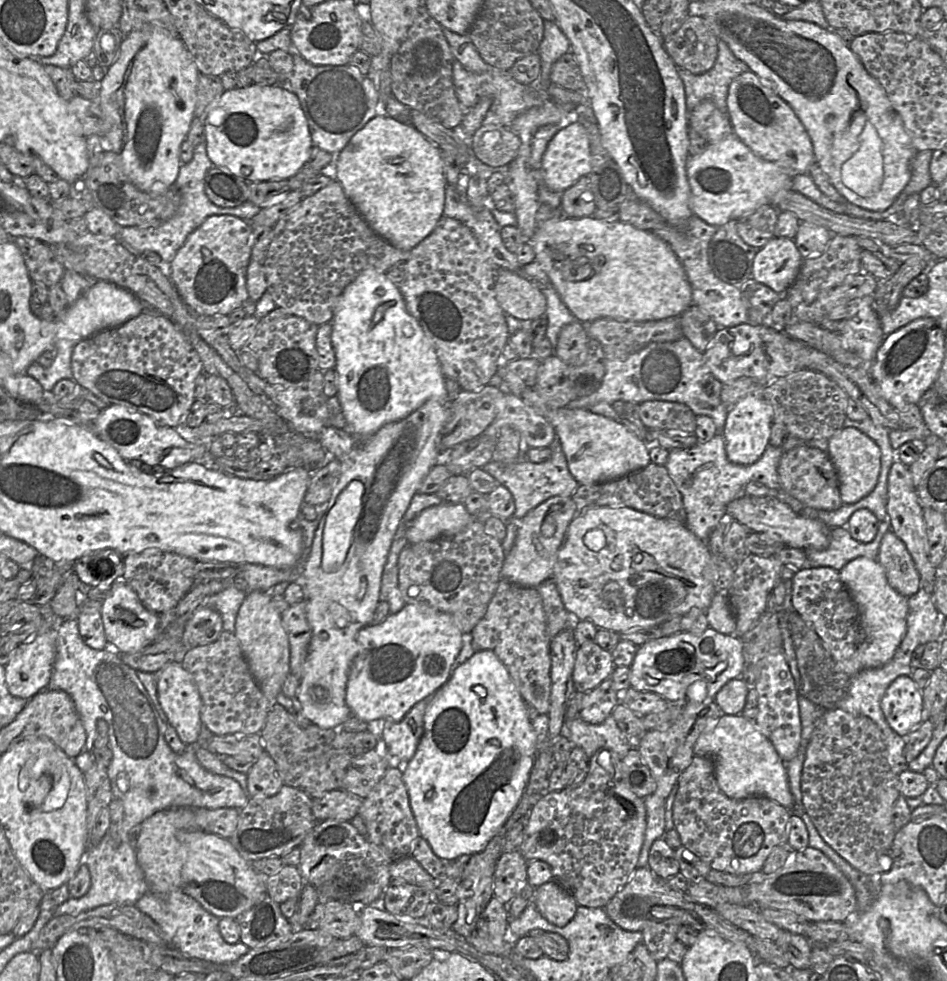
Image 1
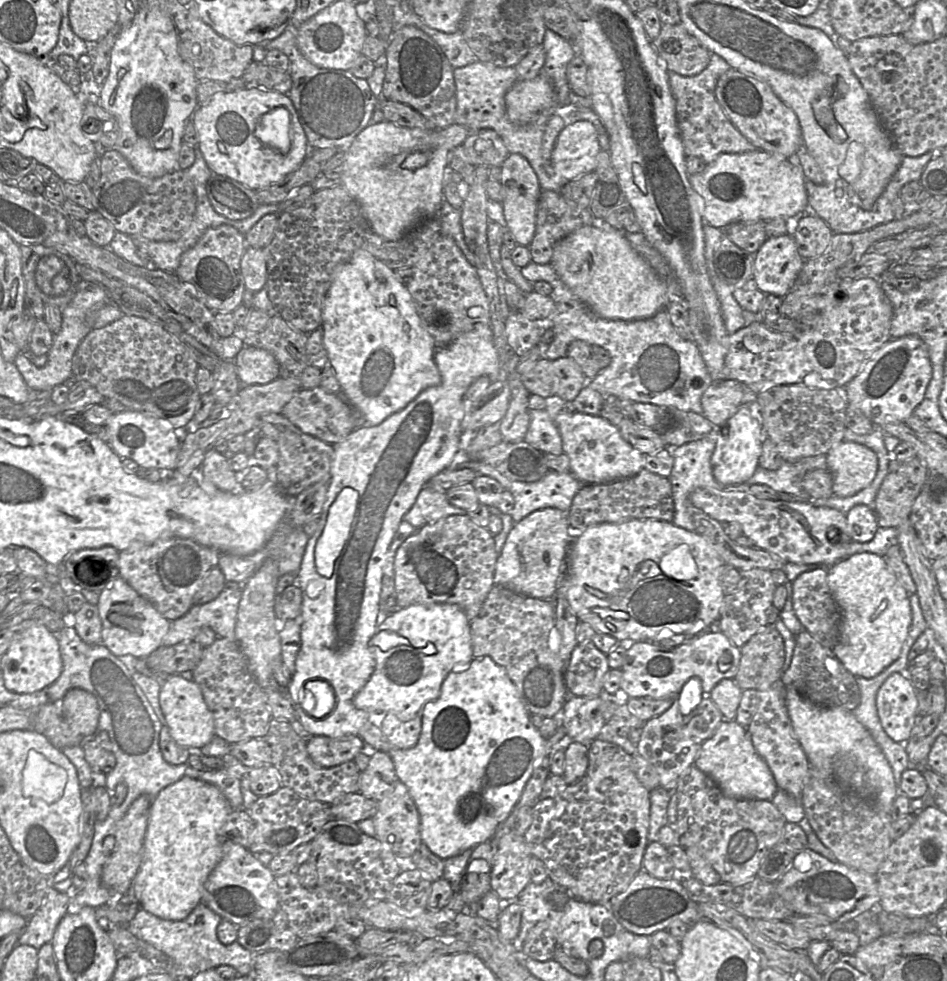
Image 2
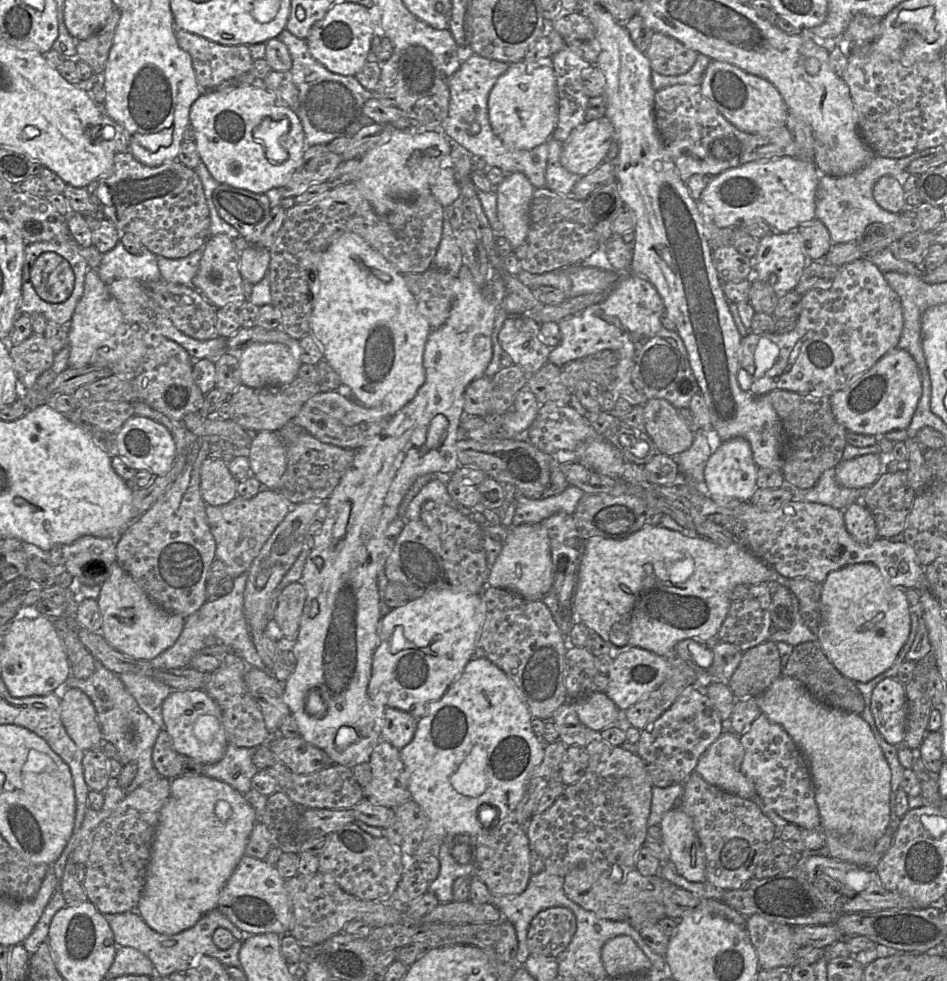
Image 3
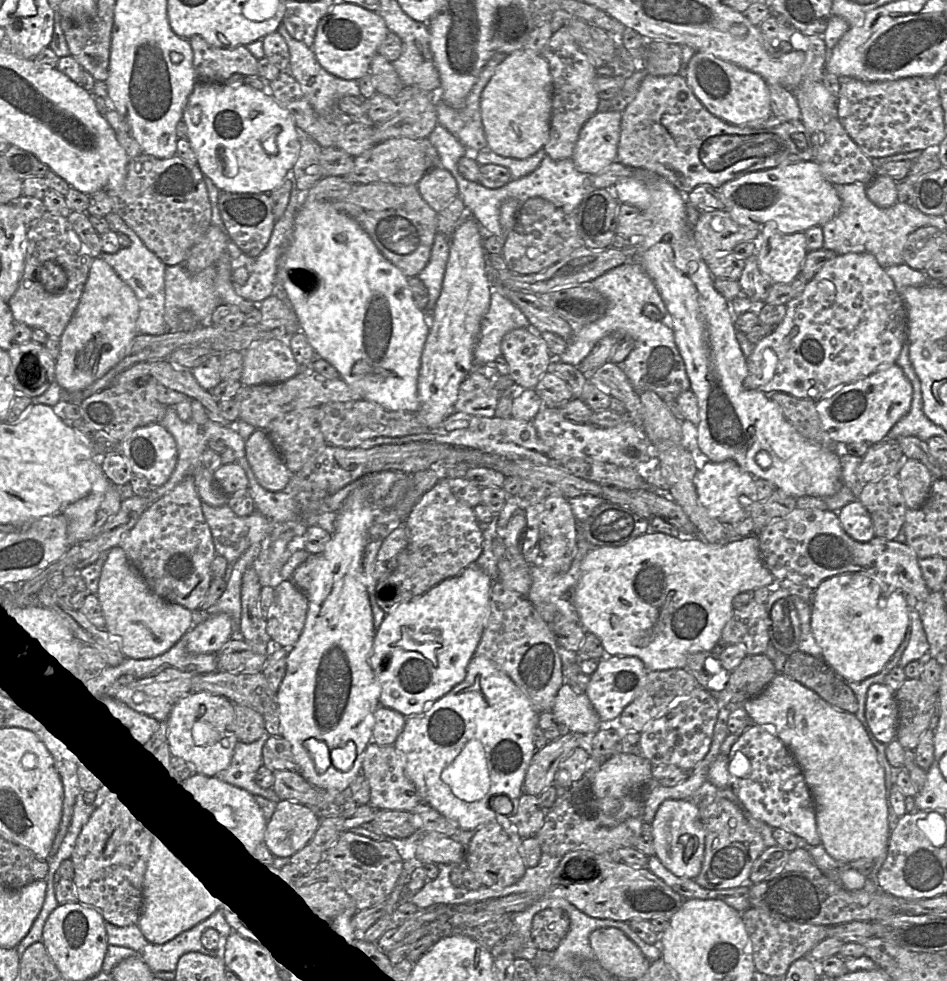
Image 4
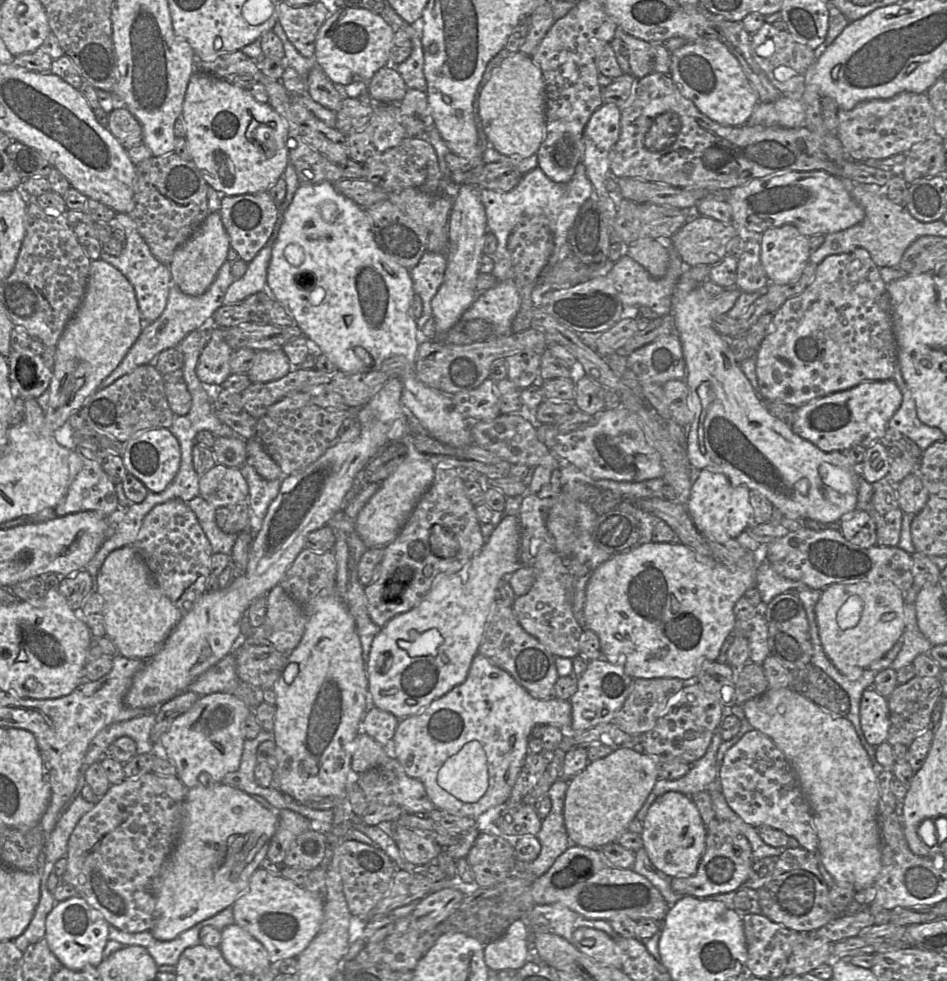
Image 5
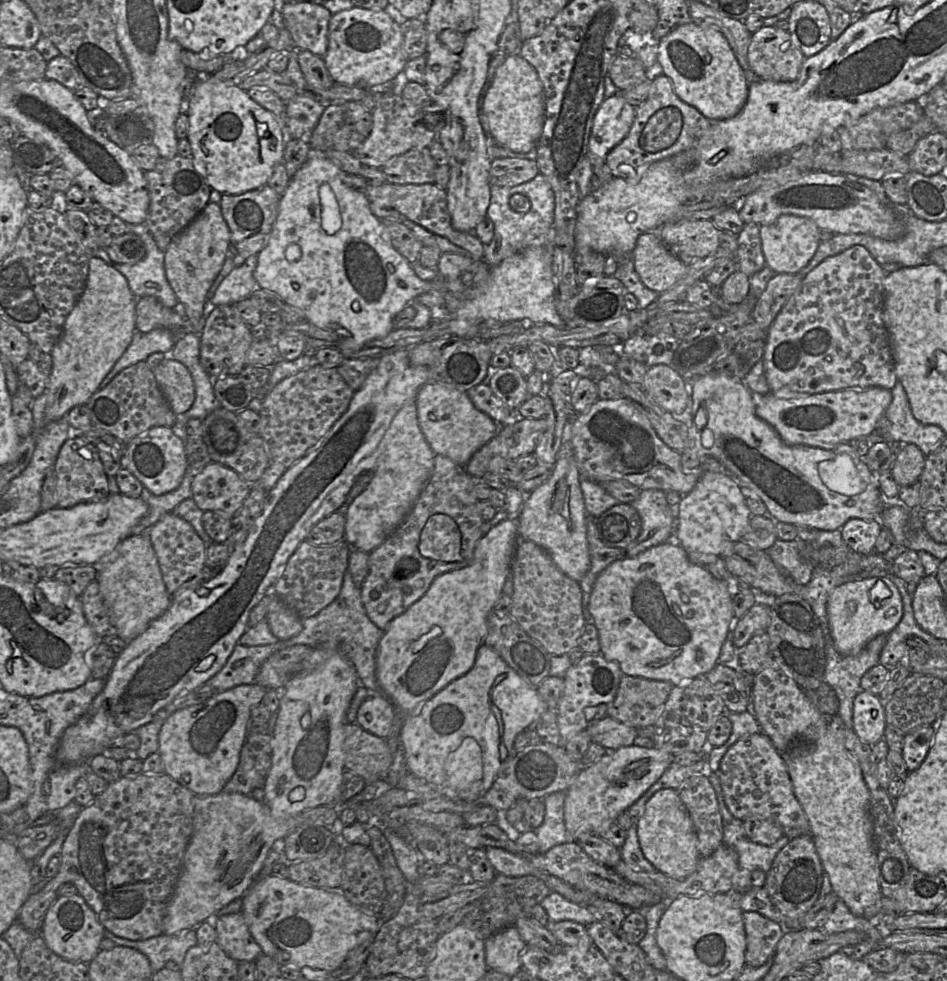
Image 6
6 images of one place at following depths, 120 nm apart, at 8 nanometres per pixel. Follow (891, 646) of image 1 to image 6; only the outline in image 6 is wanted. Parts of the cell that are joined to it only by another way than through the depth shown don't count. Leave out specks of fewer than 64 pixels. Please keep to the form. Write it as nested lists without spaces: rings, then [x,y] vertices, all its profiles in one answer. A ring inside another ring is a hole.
[[[887,577],[850,581],[836,587],[827,601],[827,615],[836,650],[856,655],[875,637],[890,633],[903,616],[903,602],[897,587]]]

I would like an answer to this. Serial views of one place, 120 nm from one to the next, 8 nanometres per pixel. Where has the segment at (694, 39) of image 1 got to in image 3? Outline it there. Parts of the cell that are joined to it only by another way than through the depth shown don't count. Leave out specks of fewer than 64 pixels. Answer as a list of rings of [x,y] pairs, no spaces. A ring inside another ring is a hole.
[[[655,32],[645,53],[652,71],[665,76],[678,76],[687,73],[695,64],[698,53],[678,40]]]

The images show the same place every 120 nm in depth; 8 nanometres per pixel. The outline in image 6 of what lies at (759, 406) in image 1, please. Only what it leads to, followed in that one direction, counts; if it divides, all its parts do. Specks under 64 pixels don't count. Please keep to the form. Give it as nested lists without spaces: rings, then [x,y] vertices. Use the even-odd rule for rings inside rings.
[[[701,472],[694,488],[683,495],[675,519],[675,541],[686,551],[689,560],[706,567],[719,558],[725,558],[734,545],[743,539],[747,531],[752,513],[748,508],[742,488],[727,474],[715,472]]]

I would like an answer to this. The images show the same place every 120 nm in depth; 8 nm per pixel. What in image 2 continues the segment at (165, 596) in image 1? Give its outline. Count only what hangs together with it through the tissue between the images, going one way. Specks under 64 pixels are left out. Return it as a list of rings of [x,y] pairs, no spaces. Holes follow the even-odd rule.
[[[171,537],[152,543],[134,543],[119,552],[119,576],[139,595],[148,600],[169,621],[185,615],[210,568],[215,551],[192,539]]]

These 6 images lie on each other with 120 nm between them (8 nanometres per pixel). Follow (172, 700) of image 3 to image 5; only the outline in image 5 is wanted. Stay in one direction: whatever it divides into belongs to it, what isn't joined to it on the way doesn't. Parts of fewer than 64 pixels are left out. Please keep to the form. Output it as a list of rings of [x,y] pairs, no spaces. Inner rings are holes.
[[[215,692],[199,695],[197,702],[186,712],[176,717],[168,730],[159,739],[160,752],[169,759],[176,768],[176,777],[189,789],[196,786],[200,775],[206,775],[208,782],[222,783],[226,774],[235,772],[240,765],[244,736],[243,724],[251,710],[242,700],[230,692]]]

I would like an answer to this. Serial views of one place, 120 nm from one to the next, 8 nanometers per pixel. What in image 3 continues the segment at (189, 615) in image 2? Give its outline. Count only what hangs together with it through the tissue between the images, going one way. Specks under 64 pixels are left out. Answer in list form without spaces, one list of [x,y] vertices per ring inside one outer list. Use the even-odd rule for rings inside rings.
[[[248,570],[233,579],[230,593],[207,599],[207,601],[193,614],[185,619],[184,627],[176,642],[160,655],[150,660],[155,669],[183,668],[189,666],[192,657],[206,646],[206,639],[214,636],[220,643],[229,647],[232,652],[241,657],[249,667],[255,667],[271,674],[262,661],[252,642],[249,626],[244,614],[244,590],[248,577]]]

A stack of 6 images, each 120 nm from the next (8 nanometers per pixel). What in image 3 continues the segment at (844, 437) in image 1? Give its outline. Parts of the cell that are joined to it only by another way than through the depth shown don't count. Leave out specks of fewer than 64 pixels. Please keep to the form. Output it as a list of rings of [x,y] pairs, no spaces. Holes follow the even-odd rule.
[[[870,453],[850,460],[842,460],[836,467],[836,480],[848,488],[867,488],[886,471],[889,454]]]

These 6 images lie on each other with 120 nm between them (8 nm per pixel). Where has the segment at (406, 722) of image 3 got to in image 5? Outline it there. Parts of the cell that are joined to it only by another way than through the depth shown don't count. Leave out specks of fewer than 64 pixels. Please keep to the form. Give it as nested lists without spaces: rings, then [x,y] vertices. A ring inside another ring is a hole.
[[[372,706],[362,720],[361,729],[389,749],[399,721],[392,713]]]

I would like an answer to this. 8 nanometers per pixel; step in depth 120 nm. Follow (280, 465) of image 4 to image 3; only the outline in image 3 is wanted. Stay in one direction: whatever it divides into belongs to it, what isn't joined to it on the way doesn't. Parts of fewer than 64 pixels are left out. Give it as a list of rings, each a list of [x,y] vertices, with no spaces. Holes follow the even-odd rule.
[[[260,431],[249,450],[251,474],[262,487],[277,490],[287,467],[286,445],[278,431]]]

